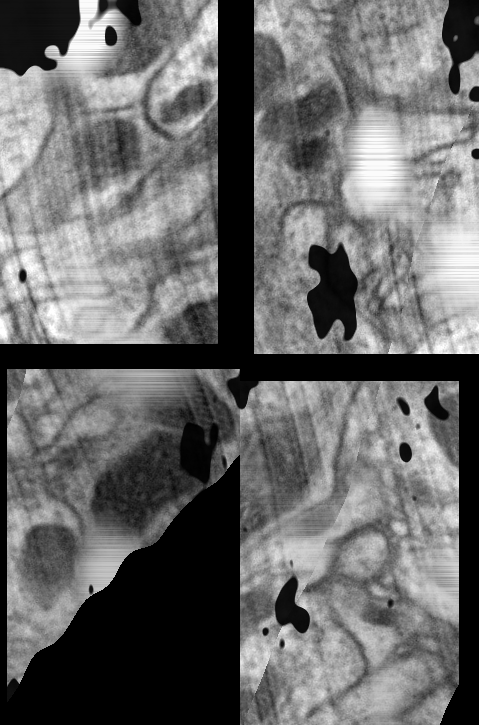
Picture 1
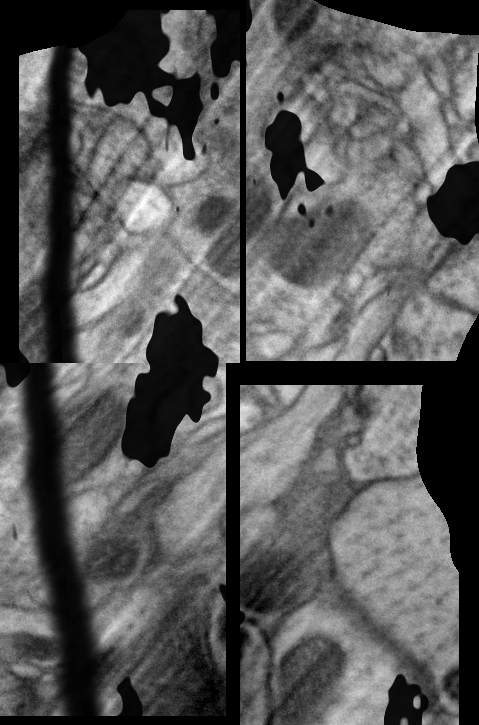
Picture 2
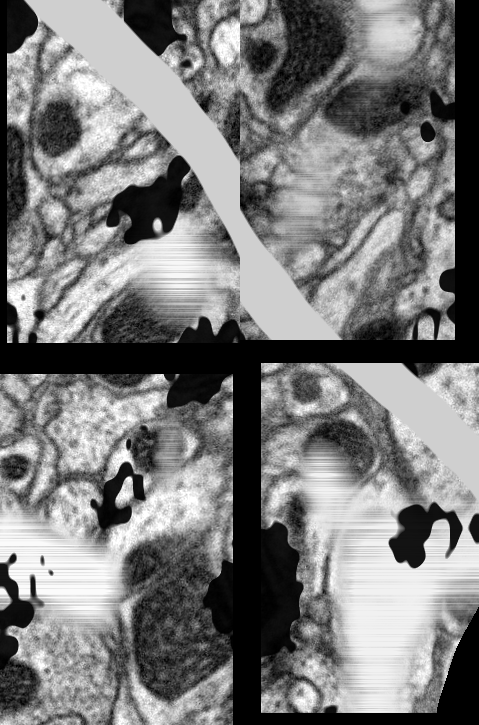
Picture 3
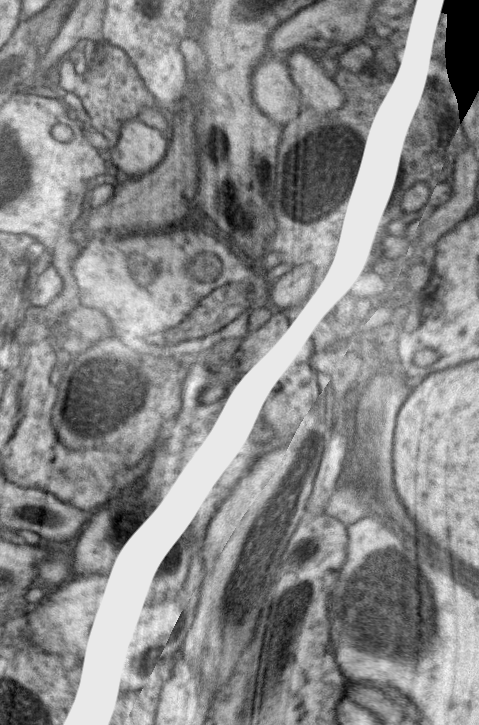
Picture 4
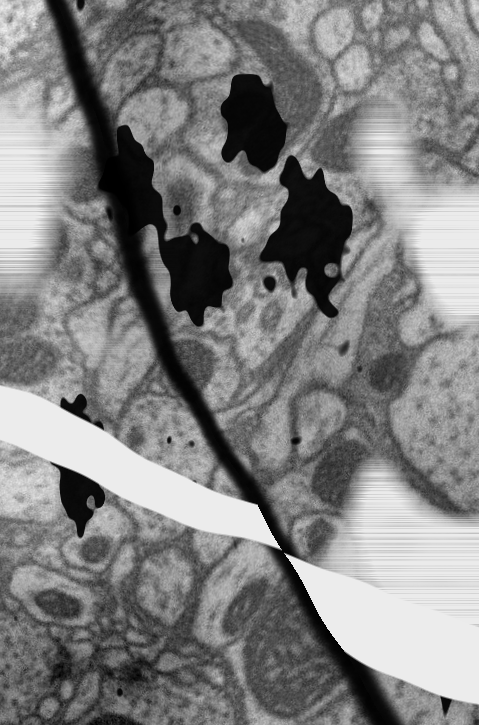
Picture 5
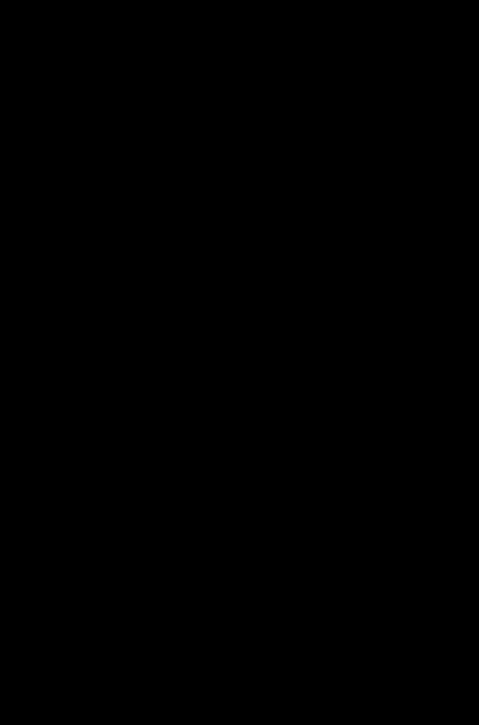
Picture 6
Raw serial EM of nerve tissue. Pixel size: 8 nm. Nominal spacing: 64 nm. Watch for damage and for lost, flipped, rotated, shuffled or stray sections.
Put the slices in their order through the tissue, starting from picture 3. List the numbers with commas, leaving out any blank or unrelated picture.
3, 5, 2, 1, 4

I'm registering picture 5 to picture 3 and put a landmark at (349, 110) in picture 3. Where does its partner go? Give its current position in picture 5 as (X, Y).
(330, 148)

